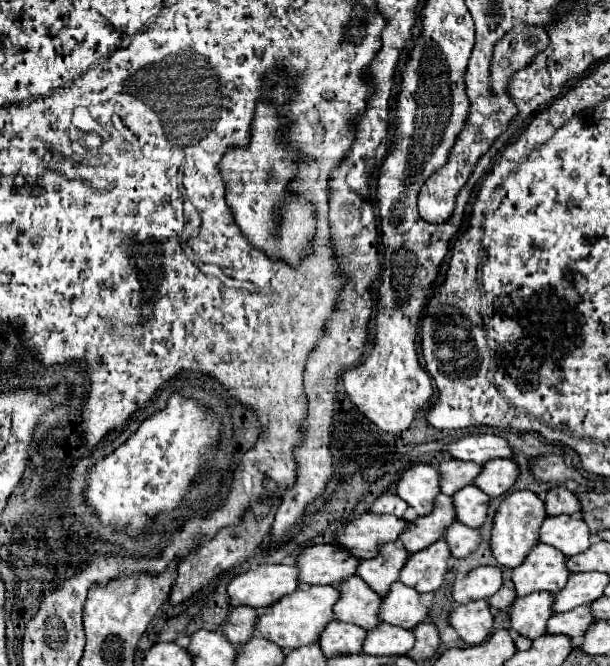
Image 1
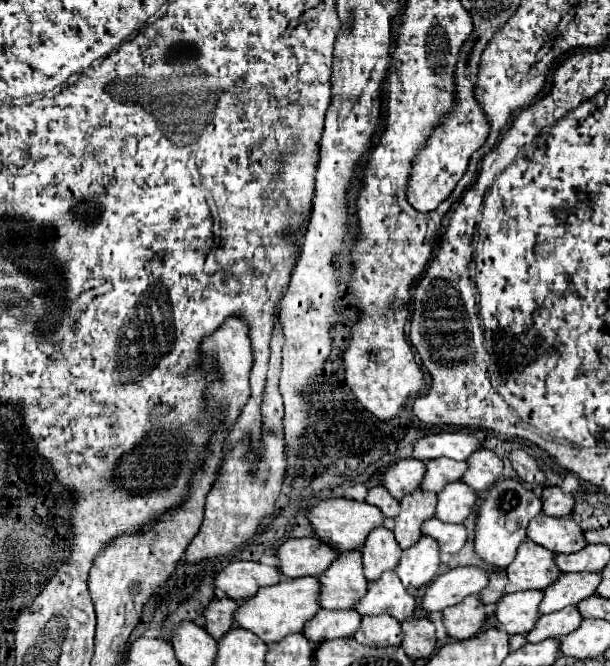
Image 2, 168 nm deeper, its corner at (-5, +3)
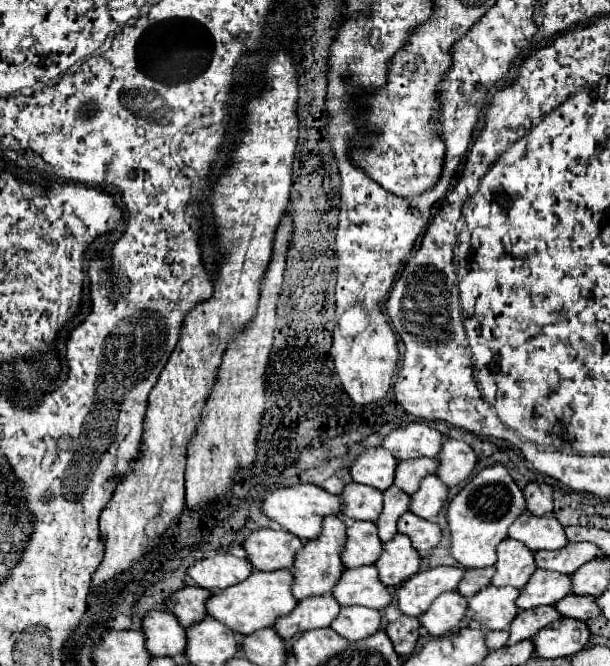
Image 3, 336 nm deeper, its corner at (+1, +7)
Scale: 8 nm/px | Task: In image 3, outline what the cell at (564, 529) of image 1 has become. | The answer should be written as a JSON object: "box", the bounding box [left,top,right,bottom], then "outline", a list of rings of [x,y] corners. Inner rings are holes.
{"box":[509,514,567,550],"outline":[[[521,514],[509,528],[509,536],[521,540],[531,550],[559,550],[567,544],[565,526],[553,516]]]}

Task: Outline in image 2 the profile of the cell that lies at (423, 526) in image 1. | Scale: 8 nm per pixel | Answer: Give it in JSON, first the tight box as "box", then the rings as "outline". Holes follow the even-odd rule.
{"box":[393,490,437,548],"outline":[[[415,490],[401,498],[401,512],[399,516],[395,516],[393,528],[395,540],[401,548],[409,548],[411,544],[415,544],[415,540],[421,536],[419,524],[423,524],[423,520],[433,516],[435,504],[437,494],[425,490]]]}

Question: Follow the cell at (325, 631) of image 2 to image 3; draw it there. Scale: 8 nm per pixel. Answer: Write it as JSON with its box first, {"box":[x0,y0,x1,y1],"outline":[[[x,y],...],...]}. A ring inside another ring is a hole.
{"box":[275,594,341,640],"outline":[[[331,594],[305,598],[305,600],[299,600],[297,608],[289,616],[283,616],[277,620],[275,630],[285,640],[291,640],[295,634],[331,626],[331,622],[339,612],[341,612],[341,606],[337,604],[337,600],[333,600]]]}

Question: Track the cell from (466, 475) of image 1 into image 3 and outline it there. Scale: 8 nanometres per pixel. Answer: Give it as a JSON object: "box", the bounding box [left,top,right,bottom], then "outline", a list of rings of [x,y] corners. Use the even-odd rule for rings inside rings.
{"box":[395,458,439,494],"outline":[[[417,458],[417,460],[399,462],[395,474],[395,486],[407,494],[413,494],[417,492],[425,476],[437,472],[437,466],[439,466],[437,458]]]}

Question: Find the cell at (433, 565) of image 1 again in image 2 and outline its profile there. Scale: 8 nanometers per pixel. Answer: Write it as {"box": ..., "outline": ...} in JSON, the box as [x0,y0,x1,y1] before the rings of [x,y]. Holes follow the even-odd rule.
{"box":[395,536,439,588],"outline":[[[421,536],[411,548],[403,550],[395,572],[405,588],[421,588],[437,576],[439,564],[439,546],[429,536]]]}

